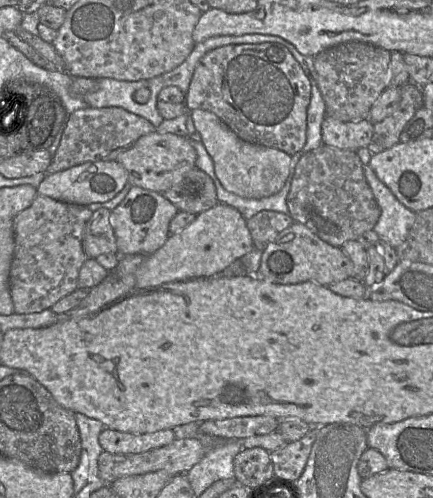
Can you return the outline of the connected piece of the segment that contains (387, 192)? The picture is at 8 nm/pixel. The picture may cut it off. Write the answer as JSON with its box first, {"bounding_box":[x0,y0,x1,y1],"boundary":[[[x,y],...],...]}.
{"bounding_box":[364,164,416,248],"boundary":[[[369,164],[364,165],[364,173],[380,208],[380,217],[373,231],[380,240],[397,248],[407,238],[416,213],[398,201],[391,190],[378,179]]]}

